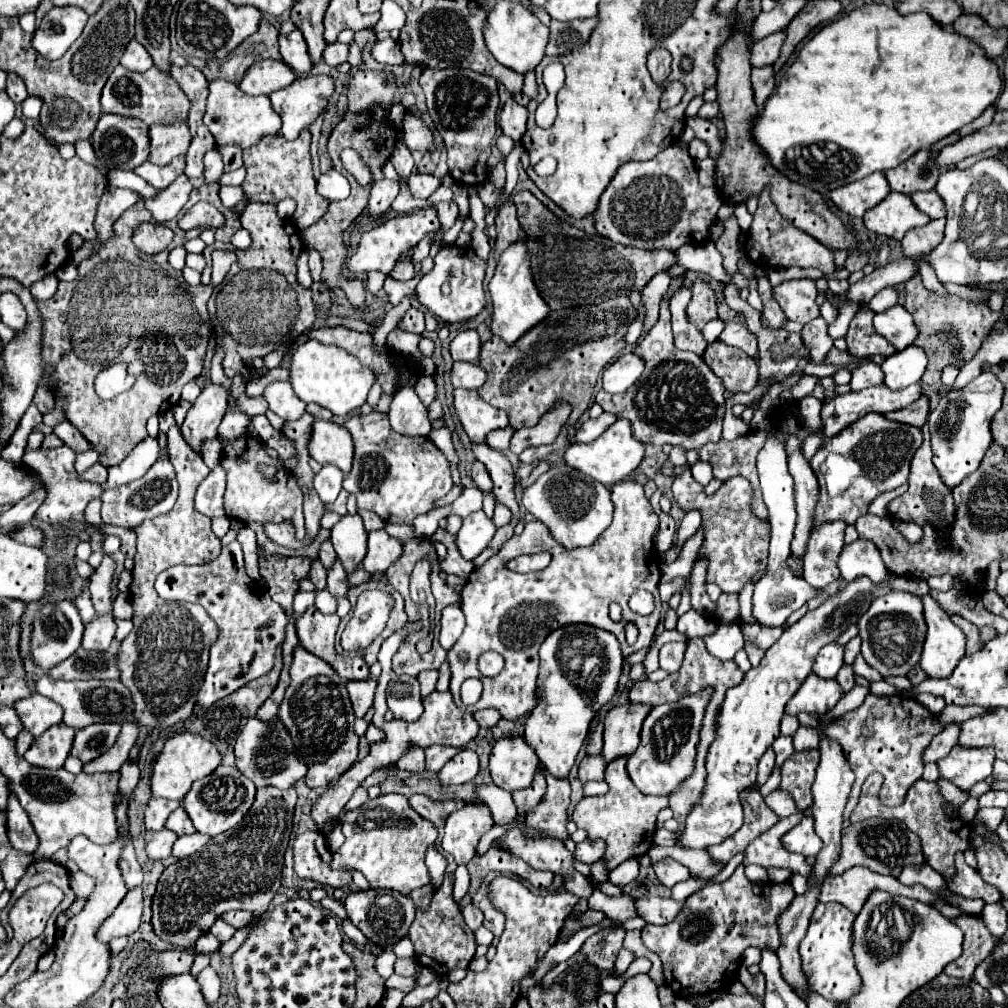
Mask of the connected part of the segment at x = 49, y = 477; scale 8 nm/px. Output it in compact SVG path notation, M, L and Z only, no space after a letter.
M63 446L63 448L53 448L53 450L45 450L45 448L27 450L23 454L23 464L41 476L41 482L45 484L47 490L46 499L35 512L37 520L43 520L43 522L49 522L51 526L61 526L61 528L71 526L71 520L85 524L85 518L83 518L85 508L93 499L101 498L103 488L99 484L92 483L88 485L88 489L73 489L77 486L79 478L75 472L75 452L71 448Z

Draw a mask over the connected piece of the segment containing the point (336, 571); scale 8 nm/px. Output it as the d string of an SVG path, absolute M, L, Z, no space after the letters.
M339 560L335 562L335 566L329 570L327 574L327 590L337 596L337 598L345 598L349 592L349 584L347 584L347 574L343 570L343 566L339 564Z

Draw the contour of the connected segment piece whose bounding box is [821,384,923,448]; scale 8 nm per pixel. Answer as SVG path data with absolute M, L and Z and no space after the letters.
M879 384L879 386L869 386L865 390L859 390L859 392L847 392L847 394L835 396L829 404L823 404L823 408L821 408L821 420L823 420L823 440L821 440L821 448L825 448L825 444L837 432L841 432L843 428L847 428L855 420L863 418L865 414L869 414L869 412L887 414L887 412L893 412L893 410L899 410L899 408L905 408L905 406L913 404L913 400L917 400L921 396L923 396L921 384L913 384L913 386L909 386L905 390L897 390L897 392L885 388L885 384Z

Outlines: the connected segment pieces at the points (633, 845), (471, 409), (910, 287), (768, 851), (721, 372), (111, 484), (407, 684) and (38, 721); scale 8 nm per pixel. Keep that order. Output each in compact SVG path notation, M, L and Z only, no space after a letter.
M625 758L607 764L605 782L609 784L609 792L601 798L583 798L575 808L573 820L577 828L585 828L589 832L591 840L603 838L607 842L603 858L607 860L609 870L613 870L623 860L647 854L647 850L653 846L657 814L663 808L669 808L669 800L665 796L645 796L643 792L639 792L633 780L629 780L629 774L625 772Z
M455 390L455 410L459 420L473 442L487 442L487 434L499 428L509 426L507 412L493 408L485 400L481 400L477 390Z
M915 276L909 282L905 282L903 306L913 314L915 324L921 330L915 344L921 344L921 348L925 348L925 352L929 356L929 366L921 378L923 384L937 382L941 378L941 370L947 364L963 366L965 362L969 362L981 348L981 340L985 340L985 336L991 332L993 324L1001 316L999 312L991 312L987 304L973 304L969 300L951 296L951 294L945 298L935 296L933 292L929 292L923 286L921 276Z
M797 812L793 816L781 818L779 824L775 824L771 830L767 830L759 838L755 838L745 850L743 866L747 866L747 864L757 864L757 866L763 866L763 868L777 866L777 868L789 868L793 872L809 876L811 866L805 862L805 858L801 854L787 852L781 844L781 836L785 832L789 832L791 826L801 822L801 816L805 816L805 812Z
M715 340L705 348L703 360L731 392L751 392L757 384L757 362L739 348Z
M147 438L143 440L129 458L125 458L121 464L111 466L109 468L109 476L105 482L105 490L115 488L115 486L123 486L135 478L139 478L143 472L149 470L149 466L161 456L161 448L157 444L157 440Z
M395 676L387 686L387 706L395 718L413 722L421 718L423 704L419 696L419 682L413 676Z
M33 692L29 698L19 700L15 704L15 710L17 710L25 730L29 730L33 736L41 736L41 732L45 732L53 724L63 722L61 720L63 708L37 692Z

